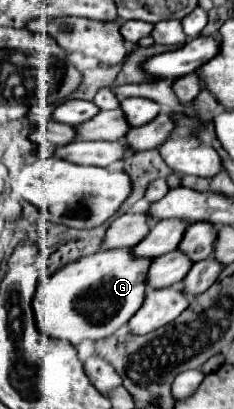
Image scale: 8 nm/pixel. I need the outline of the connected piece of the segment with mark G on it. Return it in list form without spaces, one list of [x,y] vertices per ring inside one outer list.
[[[113,249],[113,251],[99,251],[87,257],[81,257],[75,263],[69,263],[65,269],[55,273],[47,283],[39,283],[33,311],[41,333],[53,339],[65,339],[73,345],[79,345],[83,339],[99,341],[113,335],[121,325],[125,325],[135,311],[143,303],[145,293],[145,267],[149,267],[149,259],[137,259],[131,255],[131,249]]]

